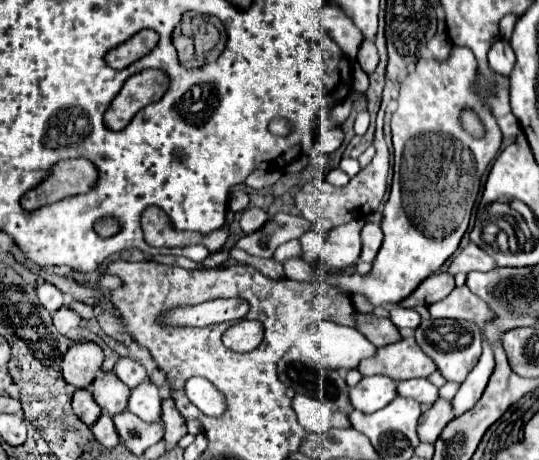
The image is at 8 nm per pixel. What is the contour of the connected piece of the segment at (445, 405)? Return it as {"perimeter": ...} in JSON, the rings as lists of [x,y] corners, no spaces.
{"perimeter":[[[437,400],[427,412],[421,414],[417,424],[417,434],[421,442],[435,444],[441,430],[447,426],[447,422],[453,420],[453,408],[449,400]]]}

